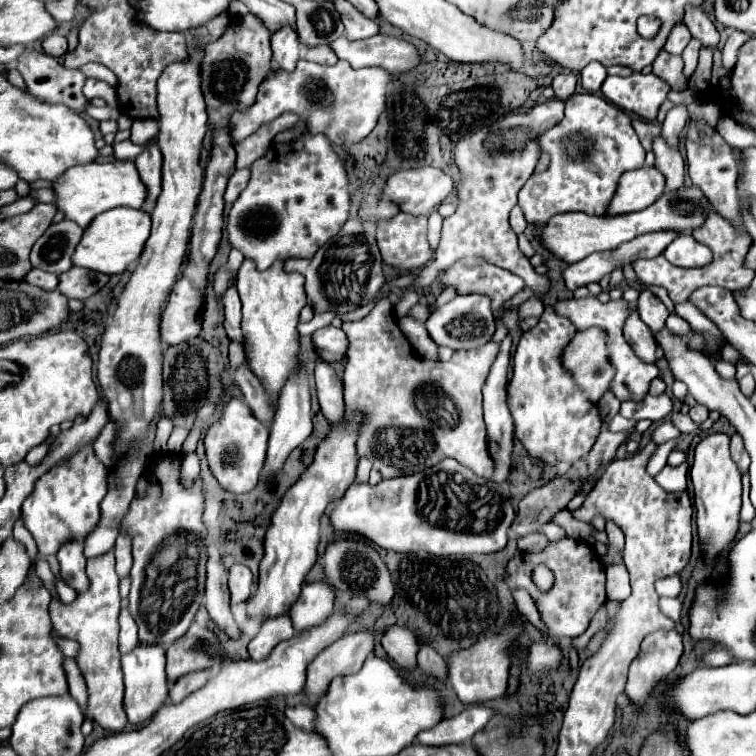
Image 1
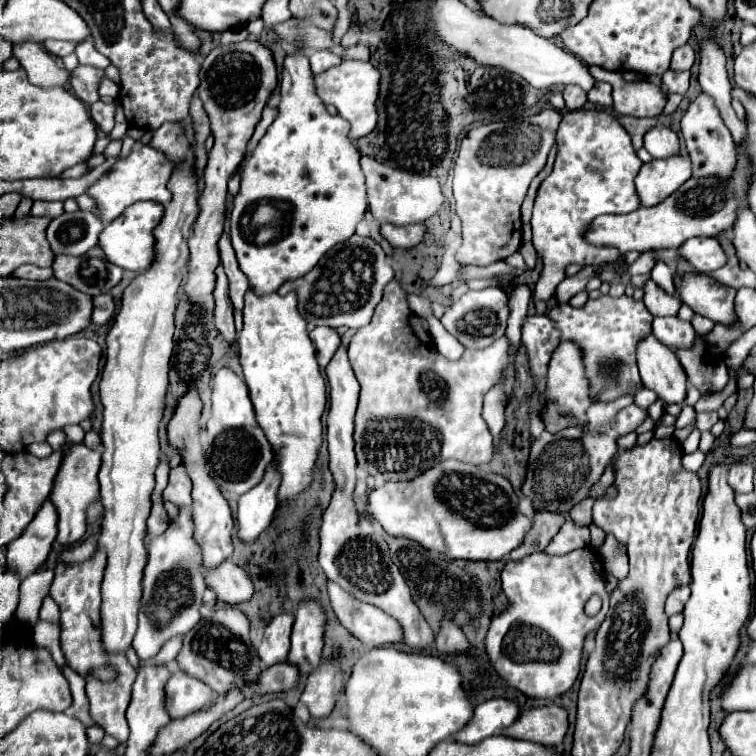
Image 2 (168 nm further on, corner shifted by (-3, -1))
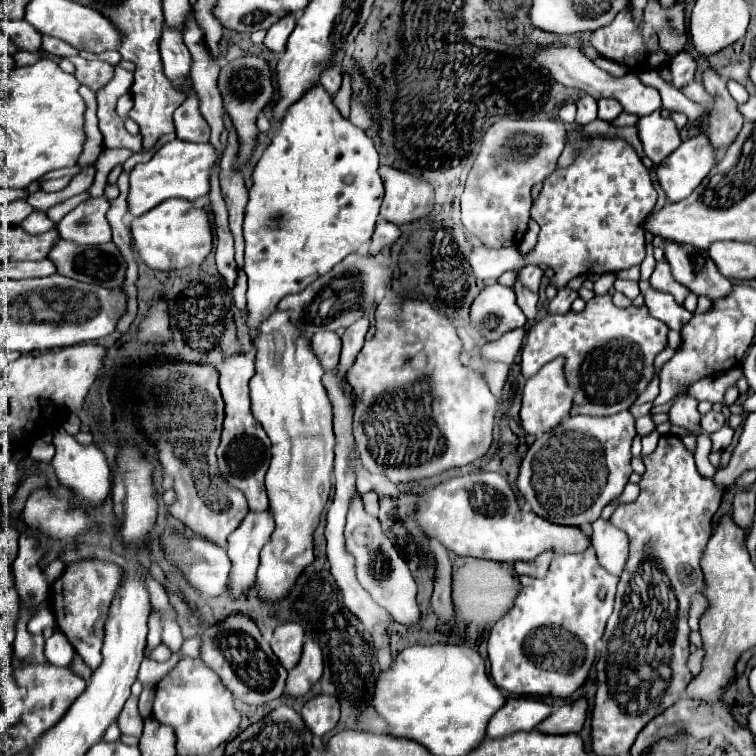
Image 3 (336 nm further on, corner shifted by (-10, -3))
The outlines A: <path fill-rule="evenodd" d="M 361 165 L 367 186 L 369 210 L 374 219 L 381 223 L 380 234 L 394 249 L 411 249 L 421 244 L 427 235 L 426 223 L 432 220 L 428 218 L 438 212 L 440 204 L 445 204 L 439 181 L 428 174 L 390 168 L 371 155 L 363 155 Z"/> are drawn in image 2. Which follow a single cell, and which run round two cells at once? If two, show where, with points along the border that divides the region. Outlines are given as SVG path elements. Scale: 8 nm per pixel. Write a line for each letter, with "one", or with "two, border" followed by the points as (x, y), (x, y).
A: two, border (381, 223), (388, 222), (395, 225), (408, 225), (416, 222), (425, 223)

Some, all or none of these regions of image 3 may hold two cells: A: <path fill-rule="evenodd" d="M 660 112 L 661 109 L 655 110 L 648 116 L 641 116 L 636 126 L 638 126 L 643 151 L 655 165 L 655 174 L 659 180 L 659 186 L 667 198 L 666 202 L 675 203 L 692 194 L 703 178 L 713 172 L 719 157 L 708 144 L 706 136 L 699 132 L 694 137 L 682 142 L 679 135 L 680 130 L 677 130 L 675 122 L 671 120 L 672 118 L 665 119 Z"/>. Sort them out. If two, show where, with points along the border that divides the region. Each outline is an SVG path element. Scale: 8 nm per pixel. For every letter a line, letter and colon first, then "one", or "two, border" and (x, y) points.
A: two, border (682, 142), (668, 155), (655, 166)

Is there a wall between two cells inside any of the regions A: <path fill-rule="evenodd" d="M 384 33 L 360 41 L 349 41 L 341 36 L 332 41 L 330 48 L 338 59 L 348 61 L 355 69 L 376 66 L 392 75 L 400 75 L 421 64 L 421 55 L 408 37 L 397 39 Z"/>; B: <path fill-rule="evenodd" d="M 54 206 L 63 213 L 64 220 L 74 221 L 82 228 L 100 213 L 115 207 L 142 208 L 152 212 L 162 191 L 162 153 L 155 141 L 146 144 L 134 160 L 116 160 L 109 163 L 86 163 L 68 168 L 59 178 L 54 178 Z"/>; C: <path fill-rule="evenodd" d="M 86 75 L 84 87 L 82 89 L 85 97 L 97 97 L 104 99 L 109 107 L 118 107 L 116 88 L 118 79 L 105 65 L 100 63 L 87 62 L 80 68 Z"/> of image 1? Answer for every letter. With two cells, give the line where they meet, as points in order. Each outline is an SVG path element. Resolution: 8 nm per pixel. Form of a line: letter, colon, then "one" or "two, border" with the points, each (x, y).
A: one
B: two, border (134, 160), (134, 167), (145, 188), (145, 198), (142, 207)
C: two, border (86, 78), (100, 79), (115, 88)

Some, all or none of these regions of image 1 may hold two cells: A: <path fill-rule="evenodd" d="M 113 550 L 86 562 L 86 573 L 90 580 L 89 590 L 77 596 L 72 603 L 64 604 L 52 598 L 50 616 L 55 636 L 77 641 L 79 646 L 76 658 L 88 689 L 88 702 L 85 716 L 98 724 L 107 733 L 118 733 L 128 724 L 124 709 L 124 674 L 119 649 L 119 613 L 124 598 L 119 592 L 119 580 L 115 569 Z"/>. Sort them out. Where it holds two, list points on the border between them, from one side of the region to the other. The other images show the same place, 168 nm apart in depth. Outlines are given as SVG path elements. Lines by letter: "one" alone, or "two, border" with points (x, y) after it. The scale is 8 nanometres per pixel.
A: one

